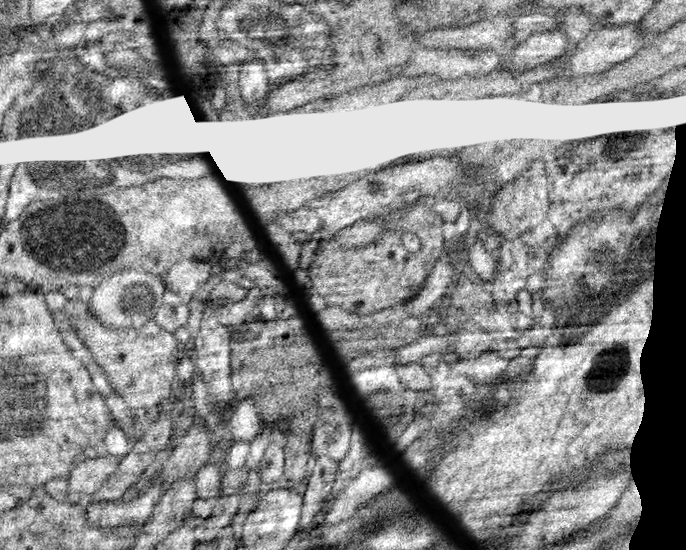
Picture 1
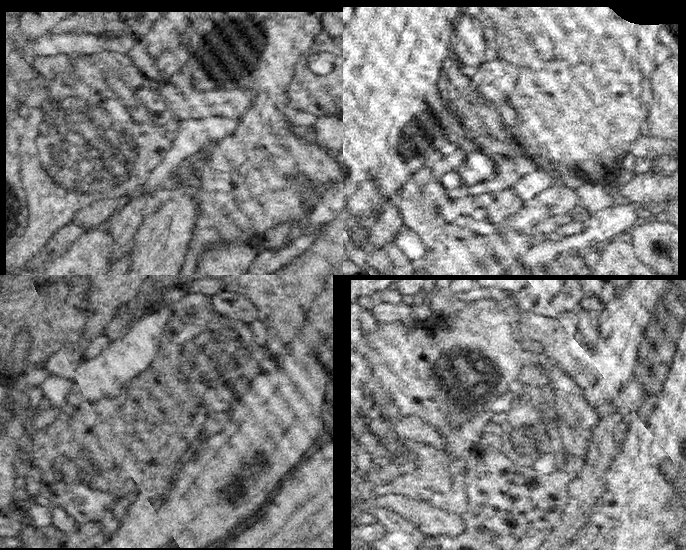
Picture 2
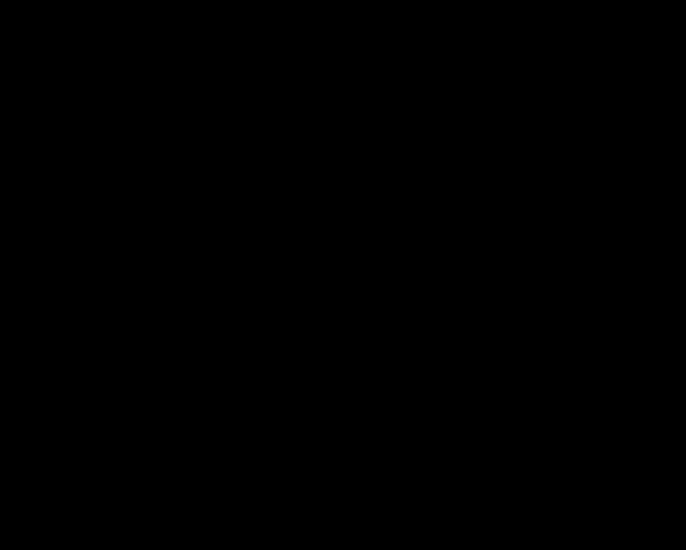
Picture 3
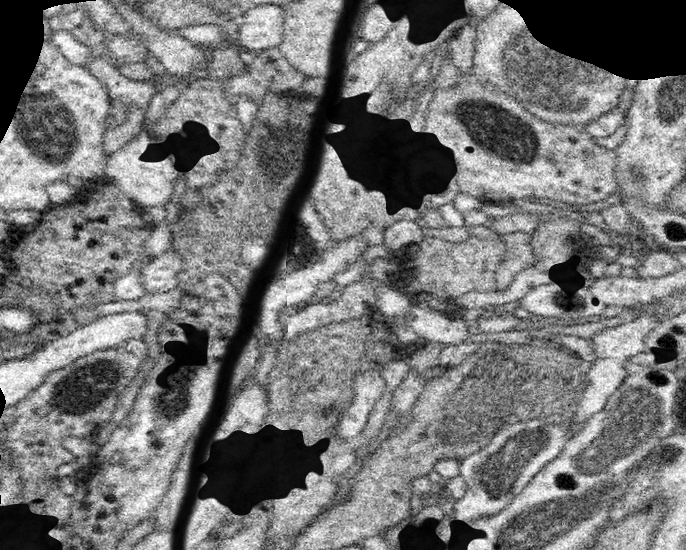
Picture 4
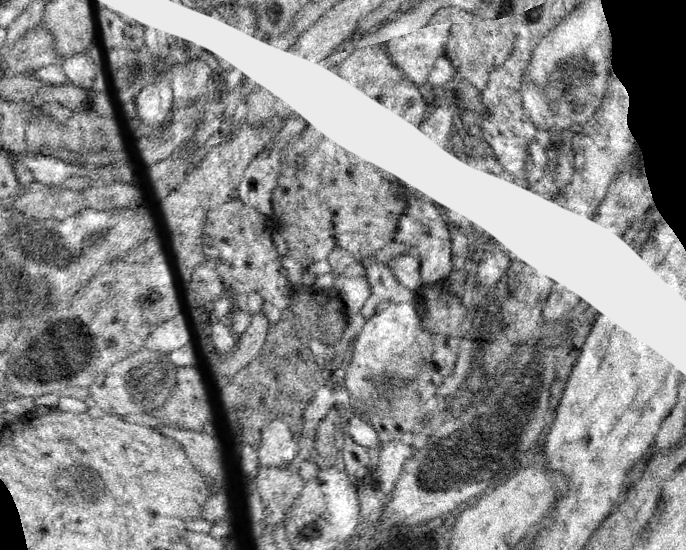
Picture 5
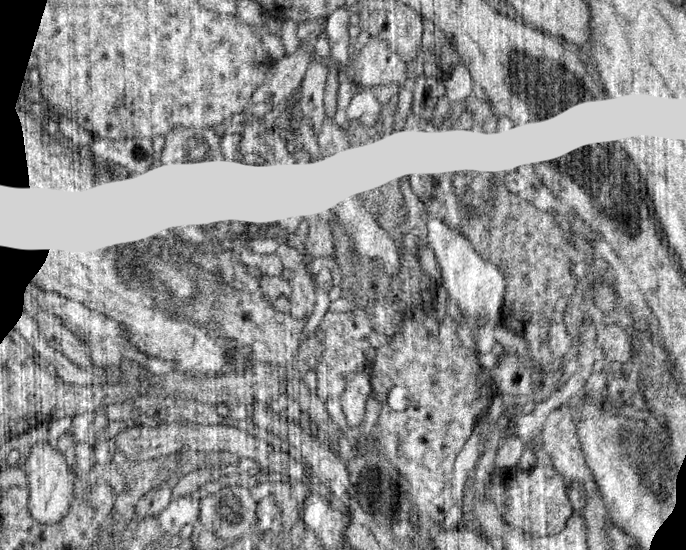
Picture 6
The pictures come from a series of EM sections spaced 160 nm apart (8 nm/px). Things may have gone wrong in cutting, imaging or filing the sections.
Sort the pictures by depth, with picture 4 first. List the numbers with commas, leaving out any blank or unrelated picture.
4, 1, 5, 6, 2

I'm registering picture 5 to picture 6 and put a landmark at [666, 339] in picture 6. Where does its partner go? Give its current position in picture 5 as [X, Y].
[613, 186]

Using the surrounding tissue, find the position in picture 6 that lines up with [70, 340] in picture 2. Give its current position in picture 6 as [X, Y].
[429, 335]

